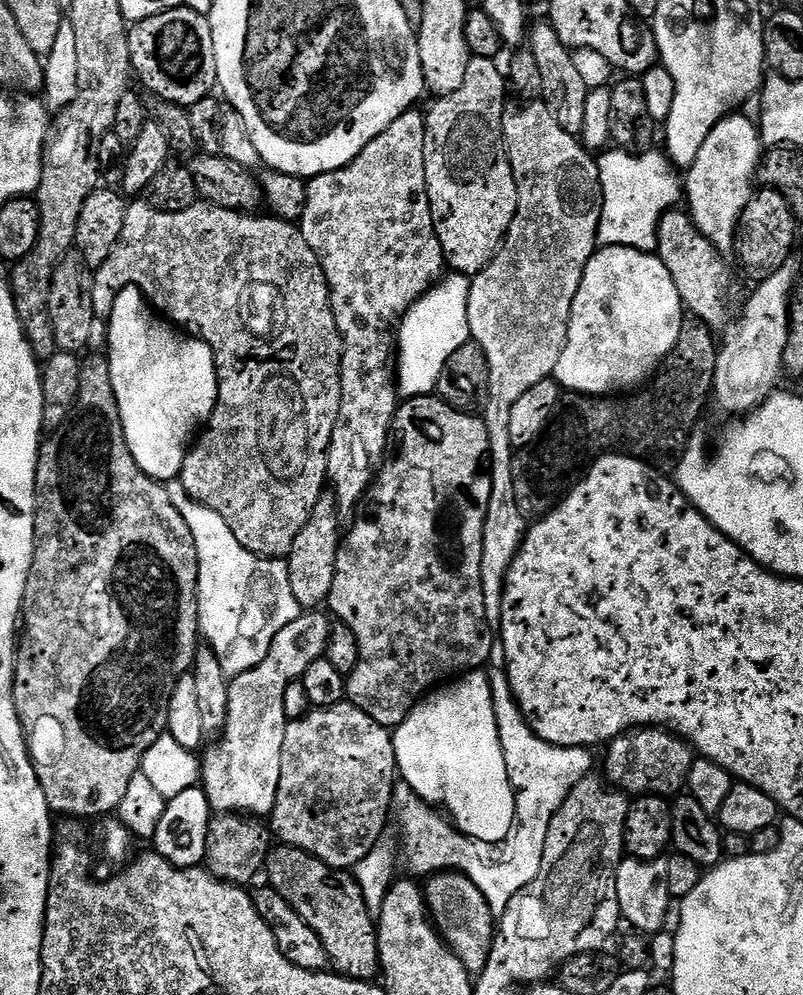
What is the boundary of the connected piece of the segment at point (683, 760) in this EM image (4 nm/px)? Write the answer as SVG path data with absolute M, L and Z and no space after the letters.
M645 726L635 730L629 730L623 736L616 737L607 745L608 757L604 760L602 775L613 788L619 788L621 792L632 798L641 796L675 797L685 791L688 775L692 769L694 749L686 740L665 730L660 726Z

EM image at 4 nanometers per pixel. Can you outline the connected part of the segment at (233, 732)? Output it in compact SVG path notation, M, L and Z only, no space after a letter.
M308 610L305 611L294 622L290 622L290 626L286 626L286 630L279 632L272 640L270 650L266 654L266 658L262 658L262 662L258 662L258 666L254 666L250 670L246 670L242 674L231 677L228 689L230 690L230 706L228 707L228 713L226 714L226 726L224 731L220 733L218 737L218 743L220 745L217 748L212 748L208 753L203 754L202 759L199 761L200 777L202 781L202 787L204 793L208 795L208 805L211 806L213 813L216 814L247 814L253 818L268 818L271 817L274 810L274 802L276 801L276 795L278 794L278 782L282 778L282 742L284 741L284 735L288 729L289 718L284 713L284 699L286 698L286 686L297 683L303 677L304 671L306 671L310 665L316 660L321 659L327 653L328 639L330 638L330 630L333 626L333 621L329 619L327 615L323 616L323 611L320 610Z

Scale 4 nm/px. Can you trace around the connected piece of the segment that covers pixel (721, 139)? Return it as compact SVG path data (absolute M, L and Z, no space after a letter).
M733 114L719 120L706 134L702 150L686 172L686 211L696 229L715 248L731 249L736 242L740 219L754 194L752 180L757 179L762 159L762 141L757 121L744 114Z

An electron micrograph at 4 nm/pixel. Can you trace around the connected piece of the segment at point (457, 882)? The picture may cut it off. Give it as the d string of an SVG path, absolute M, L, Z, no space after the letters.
M438 872L431 877L429 884L423 885L424 898L434 921L434 927L445 942L452 947L454 954L466 966L470 974L479 974L486 966L492 949L492 938L497 925L482 890L463 872Z

